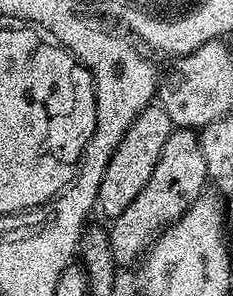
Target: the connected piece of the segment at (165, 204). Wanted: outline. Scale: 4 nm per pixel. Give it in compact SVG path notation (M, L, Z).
M173 127L170 138L166 138L162 145L162 154L158 154L150 182L142 186L142 194L138 194L122 214L115 216L111 221L112 228L107 229L108 241L112 243L112 259L117 265L135 265L160 233L182 218L199 196L205 195L204 183L208 184L209 180L197 133L190 128Z

